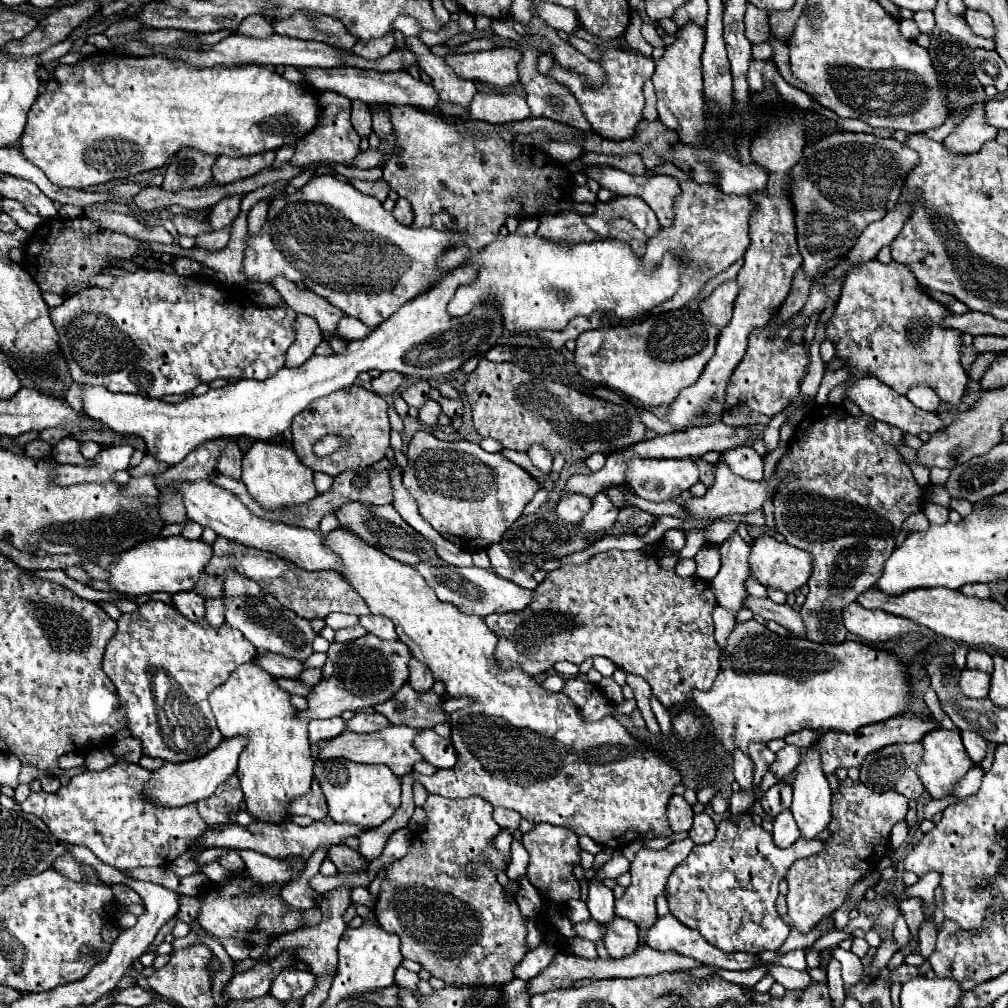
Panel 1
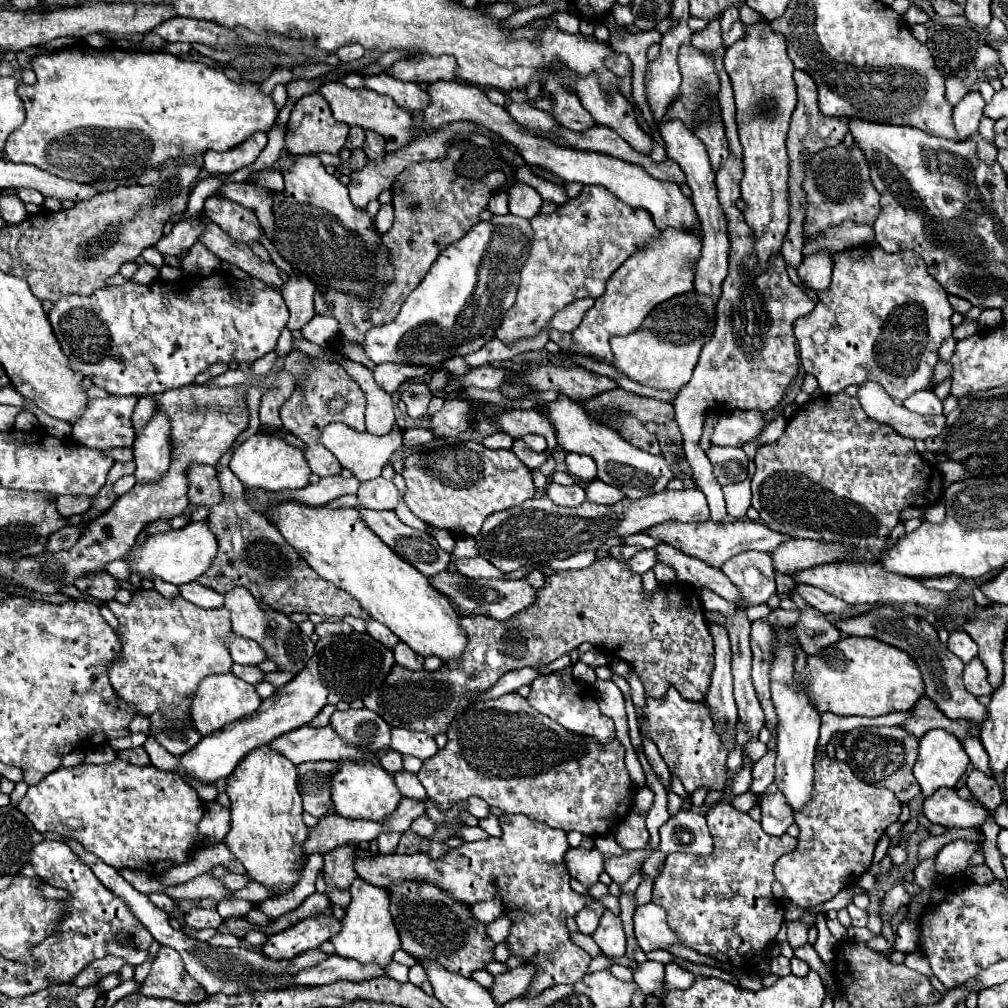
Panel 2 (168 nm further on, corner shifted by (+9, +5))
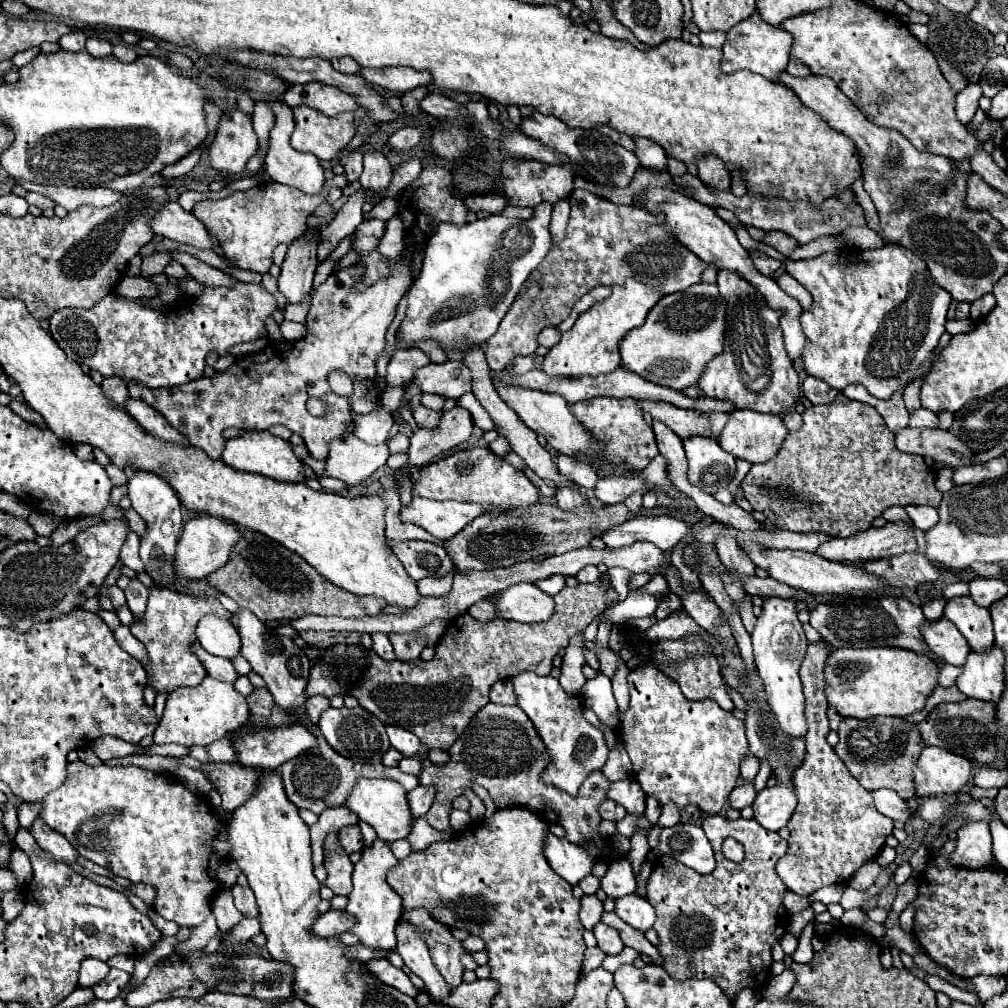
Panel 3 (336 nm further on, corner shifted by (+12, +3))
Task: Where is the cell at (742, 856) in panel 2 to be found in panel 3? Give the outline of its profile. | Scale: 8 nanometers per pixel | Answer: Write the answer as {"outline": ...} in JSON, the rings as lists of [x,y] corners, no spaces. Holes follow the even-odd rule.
{"outline":[[[708,815],[702,821],[702,829],[706,831],[706,837],[714,849],[716,867],[708,875],[700,875],[694,869],[672,861],[672,857],[664,855],[654,865],[650,877],[648,877],[648,901],[656,909],[656,923],[654,929],[658,933],[658,953],[662,957],[662,967],[666,973],[676,979],[712,979],[730,999],[736,997],[742,989],[762,989],[764,983],[770,977],[770,967],[774,963],[772,959],[772,945],[782,939],[788,927],[788,913],[784,909],[784,893],[786,887],[776,875],[774,865],[778,859],[788,851],[788,843],[778,835],[762,825],[758,825],[754,819],[736,819],[728,821],[720,815]],[[726,837],[734,837],[744,847],[744,861],[734,863],[728,861],[722,855],[722,841]]]}

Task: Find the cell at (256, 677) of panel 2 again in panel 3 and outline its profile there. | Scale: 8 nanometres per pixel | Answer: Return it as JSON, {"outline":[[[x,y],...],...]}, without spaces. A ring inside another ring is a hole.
{"outline":[[[192,643],[192,651],[196,651],[196,657],[200,659],[200,663],[204,663],[204,669],[210,677],[216,677],[220,681],[228,681],[234,683],[238,679],[232,663],[224,657],[214,657],[208,651],[204,651],[198,643]]]}

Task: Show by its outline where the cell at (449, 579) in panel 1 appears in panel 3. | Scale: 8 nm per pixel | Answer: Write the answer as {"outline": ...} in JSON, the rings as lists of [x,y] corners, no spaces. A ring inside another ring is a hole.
{"outline":[[[534,583],[512,585],[498,597],[498,615],[518,623],[540,623],[554,613],[554,599]]]}

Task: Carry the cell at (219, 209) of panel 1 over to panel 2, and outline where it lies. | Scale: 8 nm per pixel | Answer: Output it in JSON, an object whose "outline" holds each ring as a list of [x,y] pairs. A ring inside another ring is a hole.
{"outline":[[[193,217],[193,219],[185,219],[173,225],[171,233],[161,237],[161,241],[155,245],[163,255],[179,255],[181,249],[189,249],[201,235],[205,221],[201,217]]]}

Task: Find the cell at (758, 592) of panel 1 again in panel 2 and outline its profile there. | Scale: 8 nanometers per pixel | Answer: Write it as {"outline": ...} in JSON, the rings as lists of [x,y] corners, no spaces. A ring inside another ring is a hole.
{"outline":[[[639,533],[639,535],[625,537],[623,543],[625,543],[625,545],[641,545],[641,547],[645,547],[645,549],[653,549],[653,547],[659,543],[659,539],[653,539],[653,537],[649,537],[649,535],[645,535],[645,533]]]}

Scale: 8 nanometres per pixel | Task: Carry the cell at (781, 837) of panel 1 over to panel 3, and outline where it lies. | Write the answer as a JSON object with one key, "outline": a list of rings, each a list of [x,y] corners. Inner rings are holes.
{"outline":[[[766,787],[758,793],[752,803],[754,819],[768,831],[778,831],[790,819],[796,809],[796,793],[794,787]]]}

